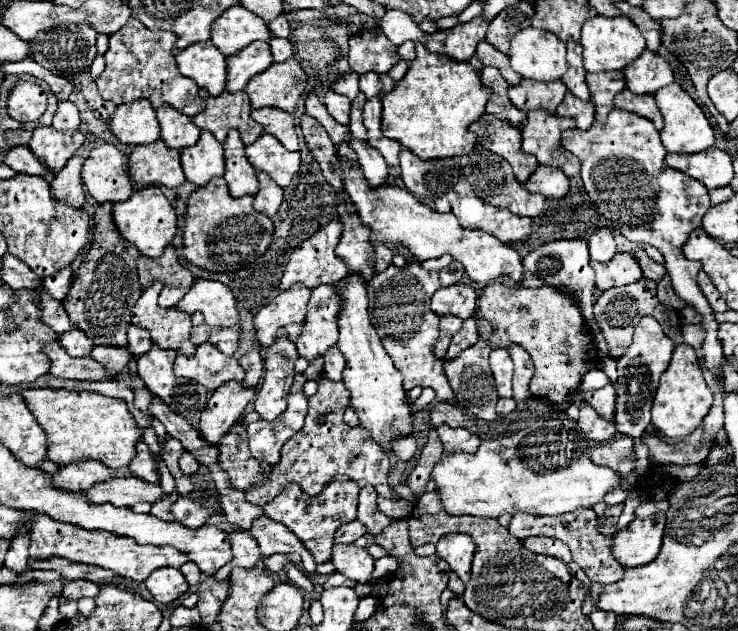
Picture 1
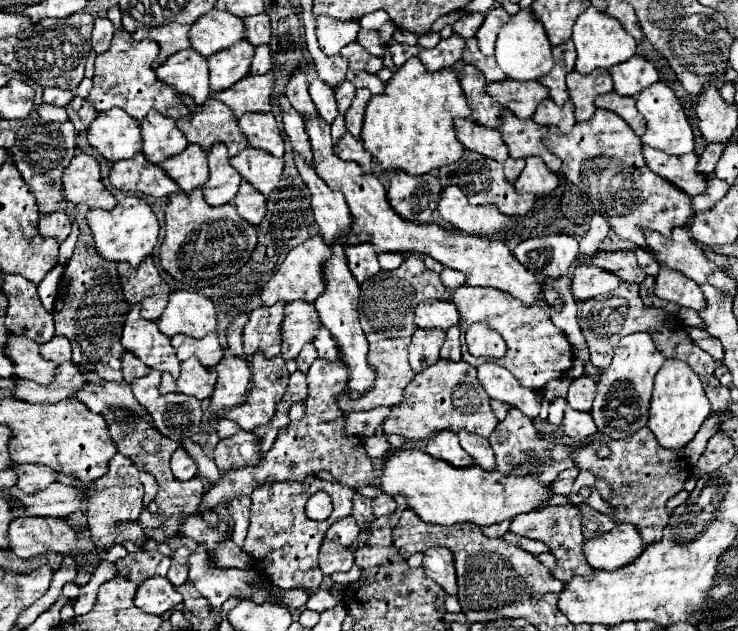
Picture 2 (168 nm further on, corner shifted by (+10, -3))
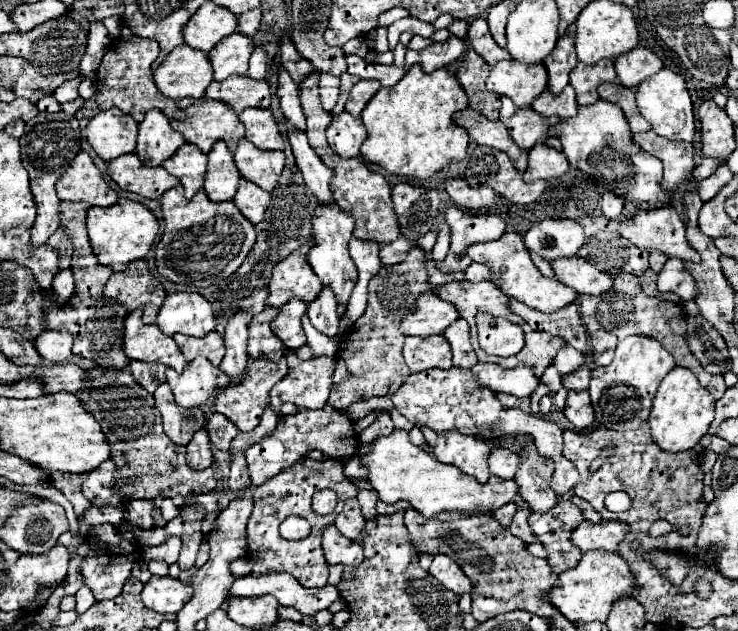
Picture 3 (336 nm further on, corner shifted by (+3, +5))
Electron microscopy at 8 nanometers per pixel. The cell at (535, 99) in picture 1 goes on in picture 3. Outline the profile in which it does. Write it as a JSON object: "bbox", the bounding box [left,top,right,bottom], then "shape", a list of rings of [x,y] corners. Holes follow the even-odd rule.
{"bbox":[486,61,548,107],"shape":[[[502,61],[490,71],[486,87],[498,95],[510,97],[516,107],[530,107],[548,87],[548,73],[542,63],[526,65],[518,61]]]}

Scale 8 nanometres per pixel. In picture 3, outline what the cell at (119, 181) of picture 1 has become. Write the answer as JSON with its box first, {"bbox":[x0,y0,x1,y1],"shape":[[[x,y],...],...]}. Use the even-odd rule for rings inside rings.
{"bbox":[56,151,118,207],"shape":[[[80,151],[70,169],[56,181],[56,193],[62,201],[84,201],[98,207],[110,207],[118,201],[118,193],[110,189],[86,151]]]}

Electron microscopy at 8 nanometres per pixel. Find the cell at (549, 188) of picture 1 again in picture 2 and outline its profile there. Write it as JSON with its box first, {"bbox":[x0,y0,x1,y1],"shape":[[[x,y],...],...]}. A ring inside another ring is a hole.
{"bbox":[515,157,559,193],"shape":[[[527,157],[527,165],[519,179],[515,181],[515,189],[519,193],[551,193],[559,185],[555,173],[547,169],[541,157]]]}

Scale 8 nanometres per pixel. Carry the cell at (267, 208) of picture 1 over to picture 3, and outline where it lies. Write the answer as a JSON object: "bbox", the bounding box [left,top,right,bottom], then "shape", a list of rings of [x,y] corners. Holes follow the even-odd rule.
{"bbox":[234,179,270,223],"shape":[[[240,179],[234,203],[248,221],[260,223],[264,219],[268,203],[270,203],[270,193],[256,187],[256,183],[248,183],[248,179]]]}

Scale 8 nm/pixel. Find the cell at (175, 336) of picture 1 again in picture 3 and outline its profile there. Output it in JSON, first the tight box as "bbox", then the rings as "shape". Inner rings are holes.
{"bbox":[124,309,184,371],"shape":[[[142,309],[128,313],[124,323],[124,351],[128,359],[154,361],[176,371],[184,371],[184,355],[176,341],[160,331],[158,325],[142,323]]]}

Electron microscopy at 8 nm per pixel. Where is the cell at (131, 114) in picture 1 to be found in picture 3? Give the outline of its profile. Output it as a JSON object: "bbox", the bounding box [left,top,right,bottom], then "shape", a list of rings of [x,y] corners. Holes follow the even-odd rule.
{"bbox":[86,107,138,161],"shape":[[[118,107],[100,111],[90,119],[86,131],[88,143],[104,161],[112,161],[136,149],[138,123]]]}

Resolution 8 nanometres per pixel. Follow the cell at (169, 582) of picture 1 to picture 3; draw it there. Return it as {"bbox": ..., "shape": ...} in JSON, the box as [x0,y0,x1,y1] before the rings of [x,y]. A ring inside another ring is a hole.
{"bbox":[142,575,192,613],"shape":[[[152,575],[142,591],[142,603],[158,613],[178,613],[190,597],[192,587],[184,585],[178,579],[172,579],[170,575]]]}

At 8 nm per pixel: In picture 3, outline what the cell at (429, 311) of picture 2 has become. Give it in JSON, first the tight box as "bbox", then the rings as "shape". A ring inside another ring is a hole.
{"bbox":[402,293,458,335],"shape":[[[424,293],[416,299],[416,309],[402,321],[404,335],[438,335],[442,333],[452,321],[456,321],[458,311],[452,303],[440,299],[436,293]]]}

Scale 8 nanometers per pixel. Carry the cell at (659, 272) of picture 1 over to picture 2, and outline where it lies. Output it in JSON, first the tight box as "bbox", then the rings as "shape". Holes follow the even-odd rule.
{"bbox":[571,251,645,283],"shape":[[[597,251],[597,255],[593,255],[591,259],[585,259],[581,253],[575,259],[571,271],[577,265],[593,265],[593,267],[601,267],[609,273],[615,273],[621,281],[629,281],[629,283],[641,283],[645,279],[643,269],[637,265],[635,253],[633,251]]]}

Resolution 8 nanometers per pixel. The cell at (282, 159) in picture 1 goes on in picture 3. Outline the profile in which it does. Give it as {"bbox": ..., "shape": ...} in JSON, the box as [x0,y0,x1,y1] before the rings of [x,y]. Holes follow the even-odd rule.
{"bbox":[234,139,286,191],"shape":[[[242,139],[234,151],[234,163],[244,179],[272,191],[284,169],[286,155],[284,151],[260,151],[254,147],[254,143]]]}

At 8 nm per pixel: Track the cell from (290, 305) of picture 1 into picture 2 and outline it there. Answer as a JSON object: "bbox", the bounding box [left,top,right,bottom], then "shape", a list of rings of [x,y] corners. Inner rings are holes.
{"bbox":[243,303,285,359],"shape":[[[275,303],[273,307],[259,307],[251,313],[251,319],[243,327],[245,355],[253,355],[257,351],[269,359],[279,355],[283,307],[285,303]]]}

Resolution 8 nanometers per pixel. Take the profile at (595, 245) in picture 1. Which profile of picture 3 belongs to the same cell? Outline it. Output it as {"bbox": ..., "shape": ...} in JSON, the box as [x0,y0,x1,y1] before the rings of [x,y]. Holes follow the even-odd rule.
{"bbox":[602,193,624,219],"shape":[[[604,193],[604,197],[602,197],[602,213],[604,213],[604,217],[618,219],[620,213],[622,213],[622,207],[624,207],[624,201],[620,197],[616,197],[614,193]]]}

